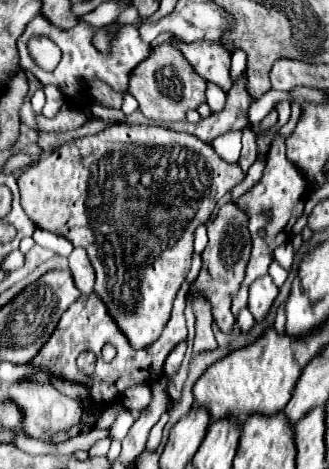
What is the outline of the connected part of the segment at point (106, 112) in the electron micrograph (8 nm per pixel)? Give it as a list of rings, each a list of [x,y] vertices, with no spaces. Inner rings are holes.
[[[93,104],[91,112],[95,118],[101,118],[105,122],[123,122],[123,118],[125,118],[125,114],[121,110],[113,110],[109,106],[99,106],[99,104]]]

